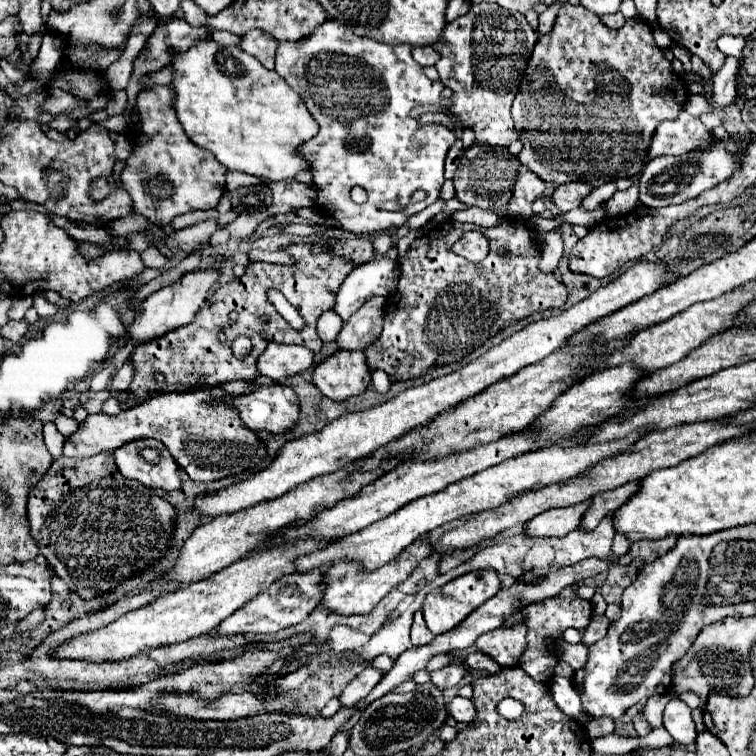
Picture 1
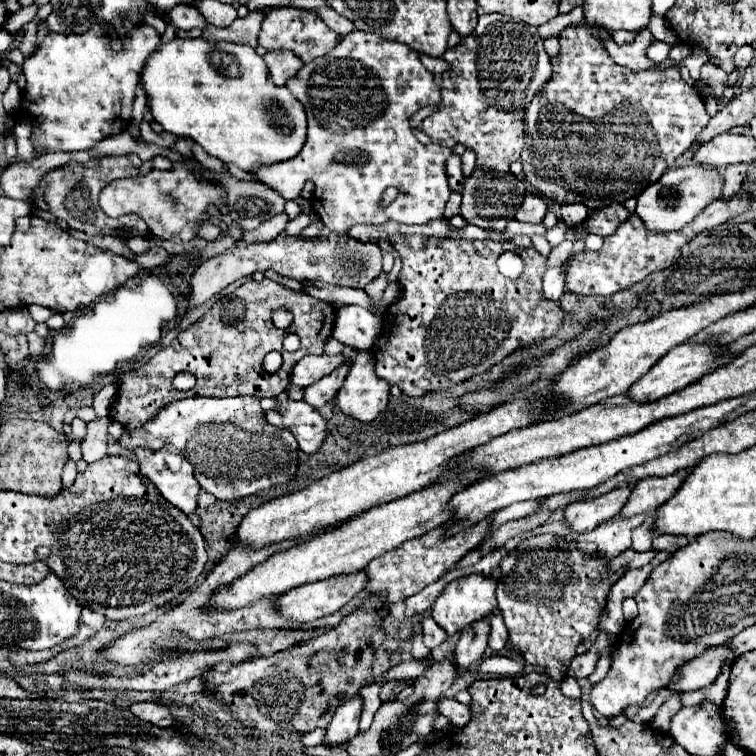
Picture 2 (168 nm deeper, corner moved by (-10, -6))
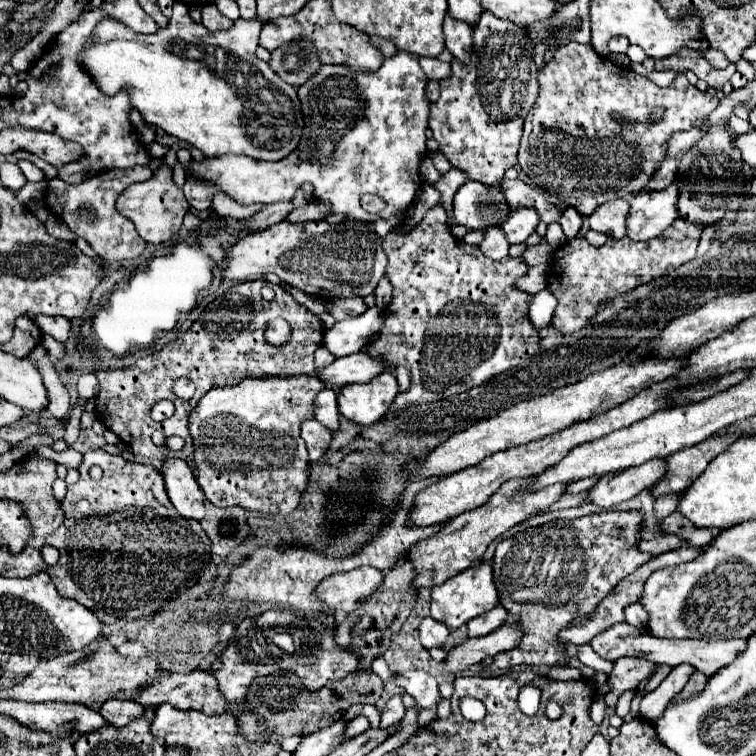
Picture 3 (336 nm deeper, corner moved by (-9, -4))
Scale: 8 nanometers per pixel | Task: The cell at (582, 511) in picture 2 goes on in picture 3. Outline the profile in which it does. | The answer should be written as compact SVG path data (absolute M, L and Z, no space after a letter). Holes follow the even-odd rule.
M655 458L645 462L643 466L633 466L631 470L619 470L613 474L605 474L591 490L589 502L609 510L615 504L621 504L639 492L655 486L667 472L665 458Z

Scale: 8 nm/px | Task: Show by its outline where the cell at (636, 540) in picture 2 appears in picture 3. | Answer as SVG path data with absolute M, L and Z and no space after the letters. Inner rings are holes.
M679 492L679 494L669 494L669 496L659 496L659 498L655 500L655 512L659 514L659 520L661 520L663 516L671 514L671 512L677 508L681 494L683 494L683 492Z

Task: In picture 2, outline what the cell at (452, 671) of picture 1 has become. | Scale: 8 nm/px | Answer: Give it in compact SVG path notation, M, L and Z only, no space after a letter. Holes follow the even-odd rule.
M488 620L484 622L476 622L470 624L468 628L464 628L456 650L452 654L452 664L458 672L458 676L468 672L468 666L476 660L480 660L484 656L484 650L488 646L488 636L490 636L490 624ZM468 628L476 628L476 632L468 632Z

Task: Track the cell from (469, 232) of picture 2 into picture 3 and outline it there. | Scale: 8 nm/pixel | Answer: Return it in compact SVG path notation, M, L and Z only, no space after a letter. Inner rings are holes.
M491 228L491 230L487 230L483 242L479 244L479 250L491 260L501 260L503 258L503 246L507 248L507 240L505 240L501 228Z

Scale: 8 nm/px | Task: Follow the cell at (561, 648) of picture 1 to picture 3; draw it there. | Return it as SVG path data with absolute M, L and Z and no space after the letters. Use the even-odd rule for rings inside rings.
M615 624L611 628L607 628L603 634L599 634L593 642L591 642L593 650L605 658L605 660L619 660L625 656L633 656L633 658L647 658L649 662L661 666L661 664L669 664L669 666L679 666L679 664L691 664L693 668L697 668L703 674L715 674L719 668L727 666L729 662L735 660L735 656L739 652L745 650L747 640L667 640L667 638L657 638L647 630L635 628L631 624Z

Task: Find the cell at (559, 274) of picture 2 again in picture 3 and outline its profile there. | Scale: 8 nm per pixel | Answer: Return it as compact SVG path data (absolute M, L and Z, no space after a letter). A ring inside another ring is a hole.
M549 290L537 292L537 294L533 296L533 300L531 300L531 306L529 306L531 324L533 324L537 330L543 330L545 326L549 326L555 306L557 306L555 296L553 296Z

